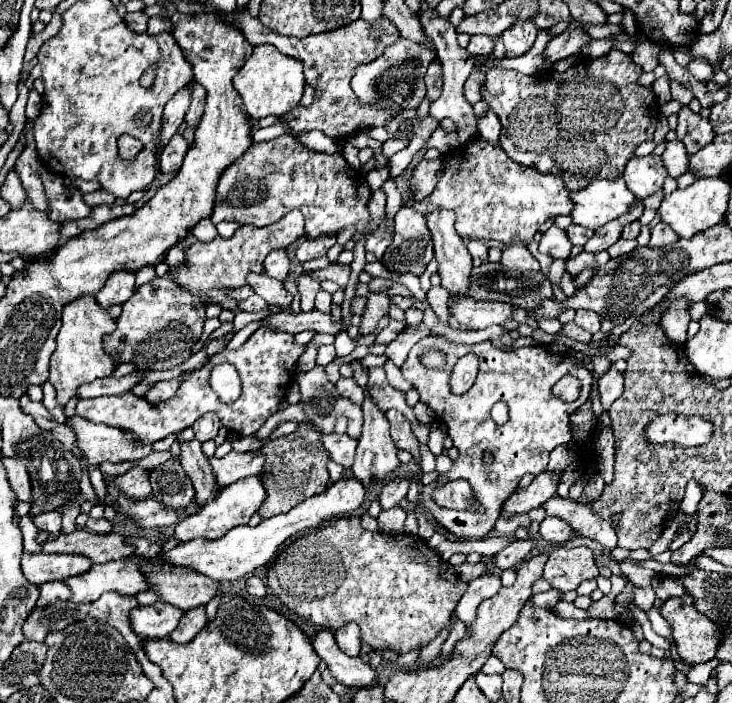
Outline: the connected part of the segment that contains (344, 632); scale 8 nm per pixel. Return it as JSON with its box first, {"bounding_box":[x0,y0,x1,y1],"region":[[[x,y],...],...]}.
{"bounding_box":[335,624,361,656],"region":[[[347,624],[347,626],[339,628],[335,632],[335,640],[347,656],[359,656],[359,652],[361,652],[361,634],[359,634],[359,628],[355,628],[355,624]]]}

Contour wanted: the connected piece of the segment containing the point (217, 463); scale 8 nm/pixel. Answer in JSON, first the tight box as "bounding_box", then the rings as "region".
{"bounding_box":[209,452,263,486],"region":[[[229,452],[223,458],[209,458],[215,476],[219,480],[221,486],[233,484],[241,478],[249,478],[249,476],[261,476],[263,474],[263,452]]]}

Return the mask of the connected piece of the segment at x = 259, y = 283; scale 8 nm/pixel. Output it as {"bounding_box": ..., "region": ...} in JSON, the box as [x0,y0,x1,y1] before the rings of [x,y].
{"bounding_box":[247,274,293,308],"region":[[[265,274],[247,276],[247,286],[251,286],[253,292],[257,292],[257,296],[261,296],[265,302],[269,302],[273,306],[289,308],[291,300],[293,300],[293,296],[283,288],[283,282],[269,278]]]}

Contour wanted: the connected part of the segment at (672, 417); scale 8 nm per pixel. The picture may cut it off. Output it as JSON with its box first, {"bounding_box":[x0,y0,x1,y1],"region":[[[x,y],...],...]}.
{"bounding_box":[645,414,713,447],"region":[[[661,414],[651,420],[645,428],[645,438],[651,444],[657,442],[675,442],[681,446],[692,447],[707,444],[713,436],[713,424],[695,416],[679,416],[679,414]]]}

